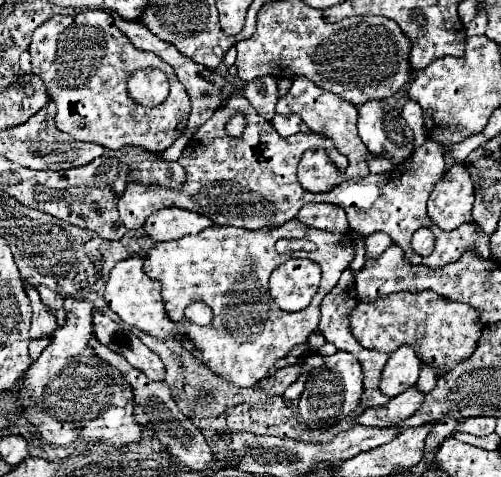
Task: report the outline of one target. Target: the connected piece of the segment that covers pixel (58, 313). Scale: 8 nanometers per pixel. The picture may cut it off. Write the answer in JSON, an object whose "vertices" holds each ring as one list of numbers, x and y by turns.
{"vertices":[[37,285,37,291,39,291,39,295,41,295,41,301,43,301,43,305,47,305,47,307,49,307,49,311,51,311,51,313,55,313,55,317,57,317,59,325,63,325,63,321,65,321,63,299,61,299,57,293,49,291,45,285]]}

